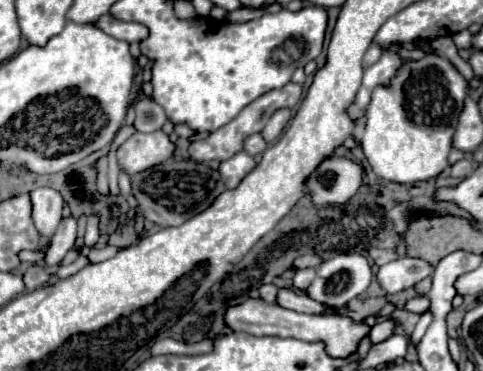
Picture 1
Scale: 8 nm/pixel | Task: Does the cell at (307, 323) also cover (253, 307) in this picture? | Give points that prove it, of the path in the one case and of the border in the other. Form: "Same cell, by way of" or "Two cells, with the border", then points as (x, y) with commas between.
Same cell, by way of (281, 315)

